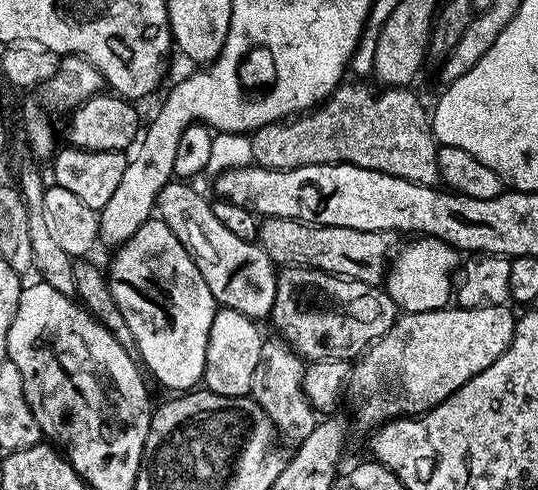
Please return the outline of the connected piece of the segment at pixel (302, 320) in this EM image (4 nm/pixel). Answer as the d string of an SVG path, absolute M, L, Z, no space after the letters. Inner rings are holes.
M283 266L278 269L276 278L276 298L273 300L269 323L276 328L278 335L304 361L350 360L363 355L376 340L380 340L395 325L401 311L393 298L382 287L351 280L348 276L334 276L322 272L320 268L297 268Z

